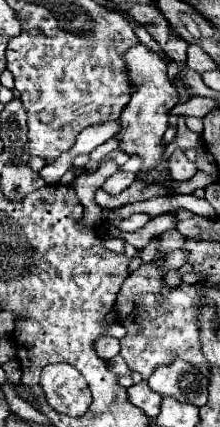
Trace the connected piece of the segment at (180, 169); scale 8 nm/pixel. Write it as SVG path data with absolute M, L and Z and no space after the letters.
M175 149L175 153L169 159L171 177L177 179L177 181L185 181L185 179L191 179L195 175L195 171L197 171L197 167L187 161L183 149Z

